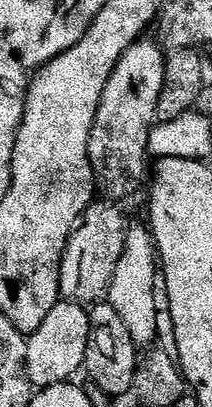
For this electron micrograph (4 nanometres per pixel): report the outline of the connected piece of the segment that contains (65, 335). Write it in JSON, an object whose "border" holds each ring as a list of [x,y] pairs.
{"border":[[[61,299],[59,304],[46,314],[46,322],[28,336],[28,379],[37,389],[49,388],[73,379],[76,371],[84,368],[88,353],[88,339],[92,333],[92,318],[89,309],[72,300]]]}

